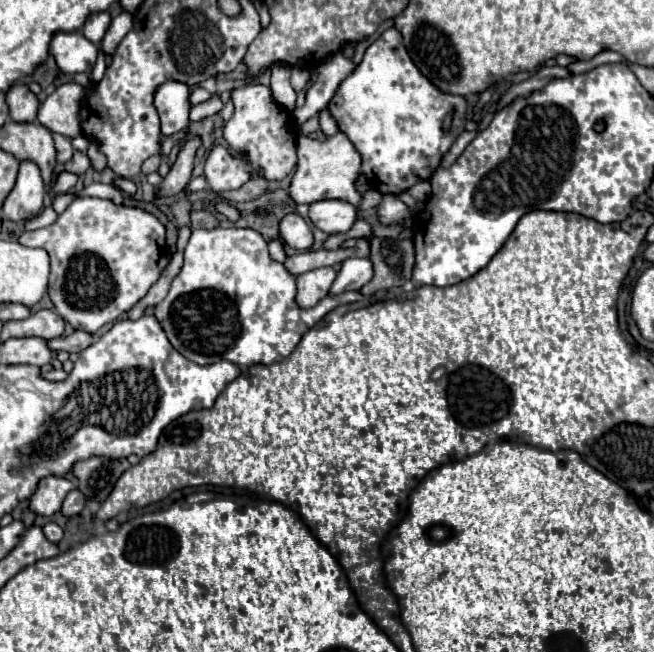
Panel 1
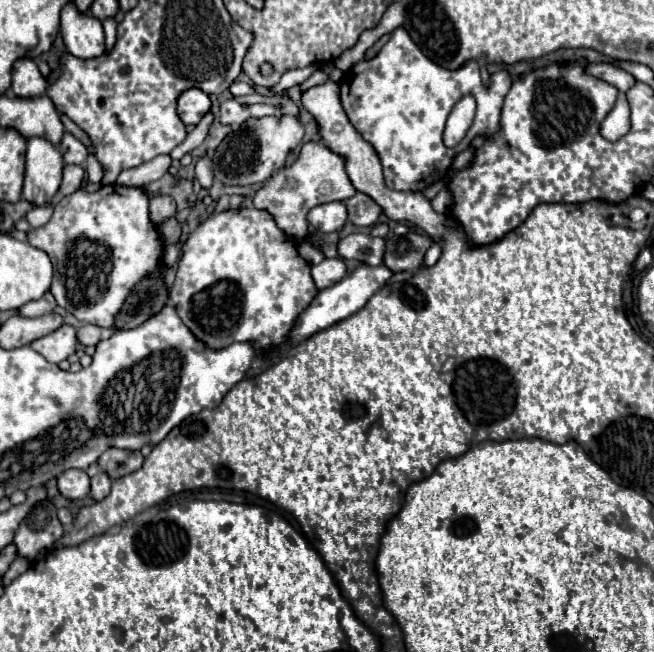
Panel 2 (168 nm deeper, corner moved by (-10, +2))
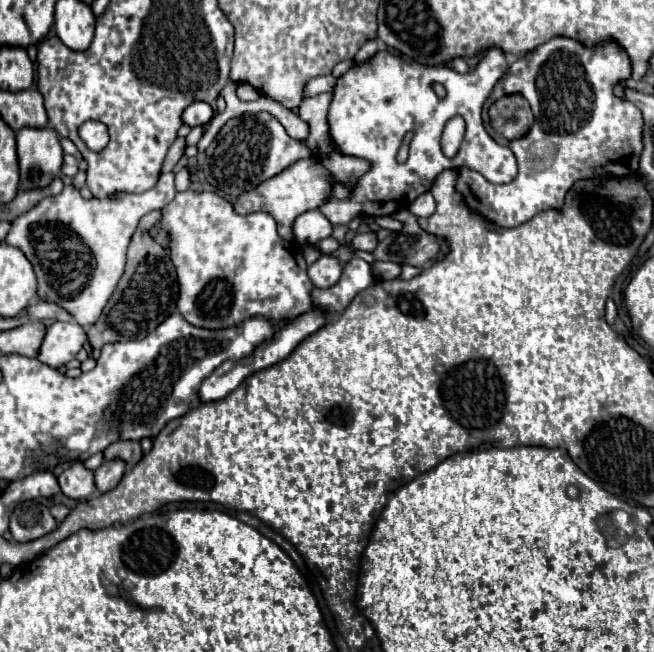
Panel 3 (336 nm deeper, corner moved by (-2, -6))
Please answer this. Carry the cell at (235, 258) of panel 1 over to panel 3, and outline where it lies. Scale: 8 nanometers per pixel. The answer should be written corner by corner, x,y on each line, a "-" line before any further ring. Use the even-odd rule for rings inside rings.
178,192
176,198
162,208
160,228
170,234
170,258
178,274
178,302
176,308
186,322
206,330
224,330
240,324
242,320
264,316
266,320
280,322
296,318
312,306
312,288
306,274
302,250
298,260
286,242
276,232
276,222
266,212
240,216
232,204
214,192

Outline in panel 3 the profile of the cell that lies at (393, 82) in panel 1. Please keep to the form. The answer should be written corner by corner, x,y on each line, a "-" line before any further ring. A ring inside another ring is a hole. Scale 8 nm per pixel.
498,48
486,50
480,64
466,74
460,74
448,66
420,66
406,56
398,56
388,50
378,50
368,62
354,64
344,76
338,78
334,88
334,100
328,112
330,136
344,154
366,158
372,162
372,168
358,180
346,202
332,198
318,210
332,224
348,224
358,214
388,216
400,208
408,208
422,194
420,190
430,190
434,178
446,168
458,170
468,166
472,170
480,170
488,164
486,180
494,184
510,182
516,176
514,152
508,146
498,144
486,132
480,118
484,102
506,70
508,64
504,52
-
434,84
442,84
446,88
444,100
436,96
-
456,114
466,120
466,136
458,154
448,158
440,150
440,134
444,124
-
408,134
412,134
408,158
406,162
398,162
398,150

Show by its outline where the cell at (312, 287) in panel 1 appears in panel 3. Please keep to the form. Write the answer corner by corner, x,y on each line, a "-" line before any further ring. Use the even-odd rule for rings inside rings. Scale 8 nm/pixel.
320,256
314,264
308,267
307,273
312,284
324,290
336,284
336,280
340,280
342,266
334,256

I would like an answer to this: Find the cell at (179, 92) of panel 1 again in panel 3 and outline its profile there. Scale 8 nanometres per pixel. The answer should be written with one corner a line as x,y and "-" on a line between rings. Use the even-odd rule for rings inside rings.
192,102
182,114
182,122
188,124
190,128
192,126
204,126
204,124
210,122
212,116
214,116
214,110
210,108
210,104
206,104
206,102

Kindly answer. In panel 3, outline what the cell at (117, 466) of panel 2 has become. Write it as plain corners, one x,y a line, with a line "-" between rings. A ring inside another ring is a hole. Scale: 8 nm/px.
118,440
118,442
110,444
110,446
104,450
104,460
122,460
122,462
126,462
128,466
138,464
140,458
142,458
140,442
128,444
128,442
124,442
124,440

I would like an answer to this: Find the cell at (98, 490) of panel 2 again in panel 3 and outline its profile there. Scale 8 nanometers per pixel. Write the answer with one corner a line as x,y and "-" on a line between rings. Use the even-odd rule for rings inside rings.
112,460
112,462
104,462
96,472
94,472
94,482
96,482
96,490
100,494
110,492
122,478
126,464
120,464
120,460

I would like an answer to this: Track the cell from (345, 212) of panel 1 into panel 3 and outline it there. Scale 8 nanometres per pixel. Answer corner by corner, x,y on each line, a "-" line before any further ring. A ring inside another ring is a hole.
320,210
304,212
294,222
294,236
298,242
320,242
324,238
332,236
332,224

